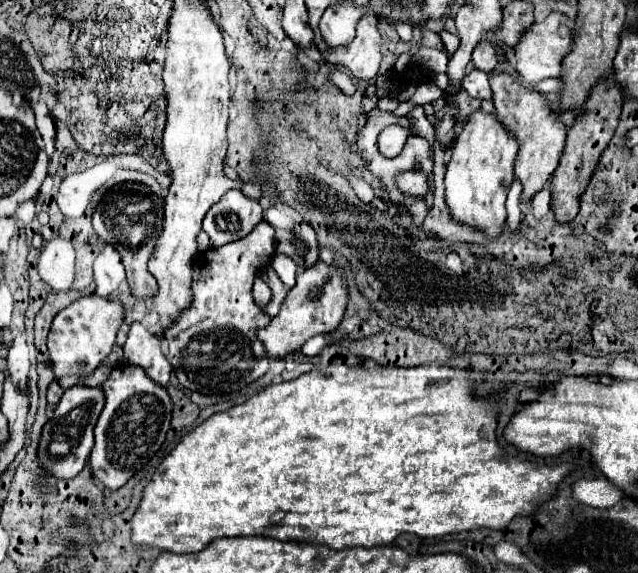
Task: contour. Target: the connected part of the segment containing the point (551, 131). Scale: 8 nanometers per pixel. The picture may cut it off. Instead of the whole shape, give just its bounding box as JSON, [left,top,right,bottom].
[488,73,568,201]

